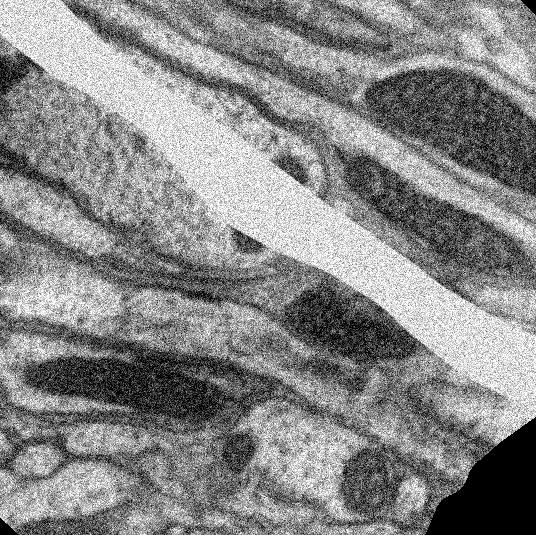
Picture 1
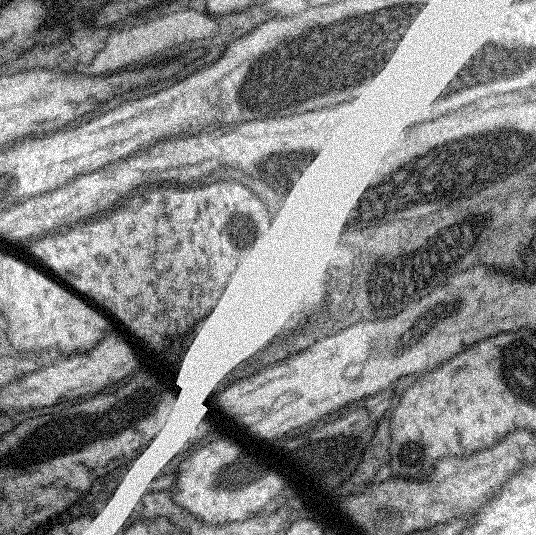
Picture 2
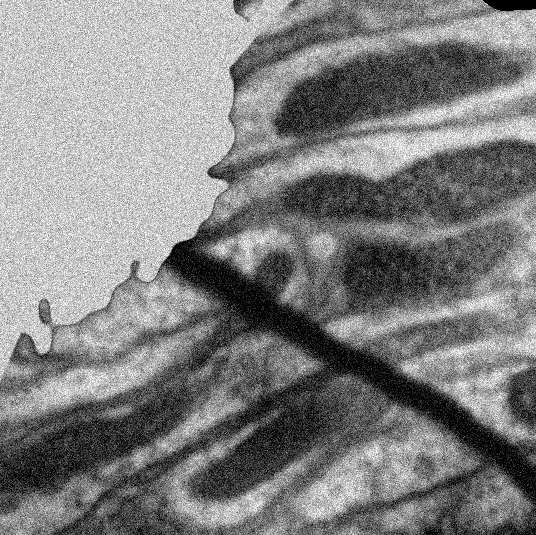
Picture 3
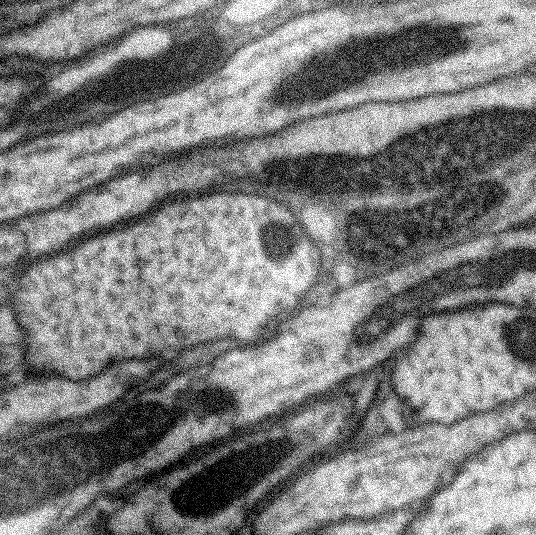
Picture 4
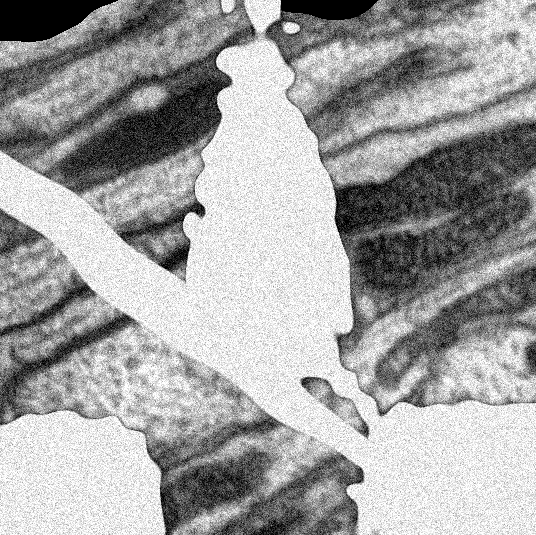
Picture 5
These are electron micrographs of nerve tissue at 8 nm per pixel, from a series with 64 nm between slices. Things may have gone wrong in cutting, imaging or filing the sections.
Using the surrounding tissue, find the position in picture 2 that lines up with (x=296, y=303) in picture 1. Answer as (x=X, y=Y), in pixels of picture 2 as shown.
(x=369, y=298)

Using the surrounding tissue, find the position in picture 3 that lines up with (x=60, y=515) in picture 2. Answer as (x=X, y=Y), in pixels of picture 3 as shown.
(x=70, y=529)

